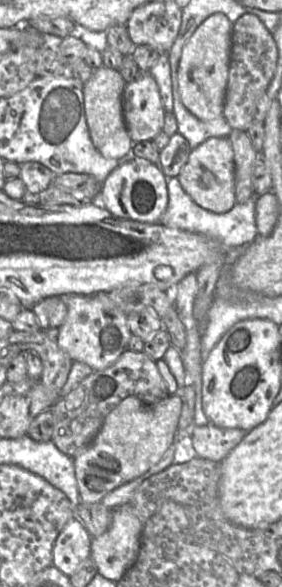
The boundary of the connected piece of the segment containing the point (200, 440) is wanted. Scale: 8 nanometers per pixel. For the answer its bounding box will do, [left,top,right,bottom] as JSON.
[190,422,248,462]

